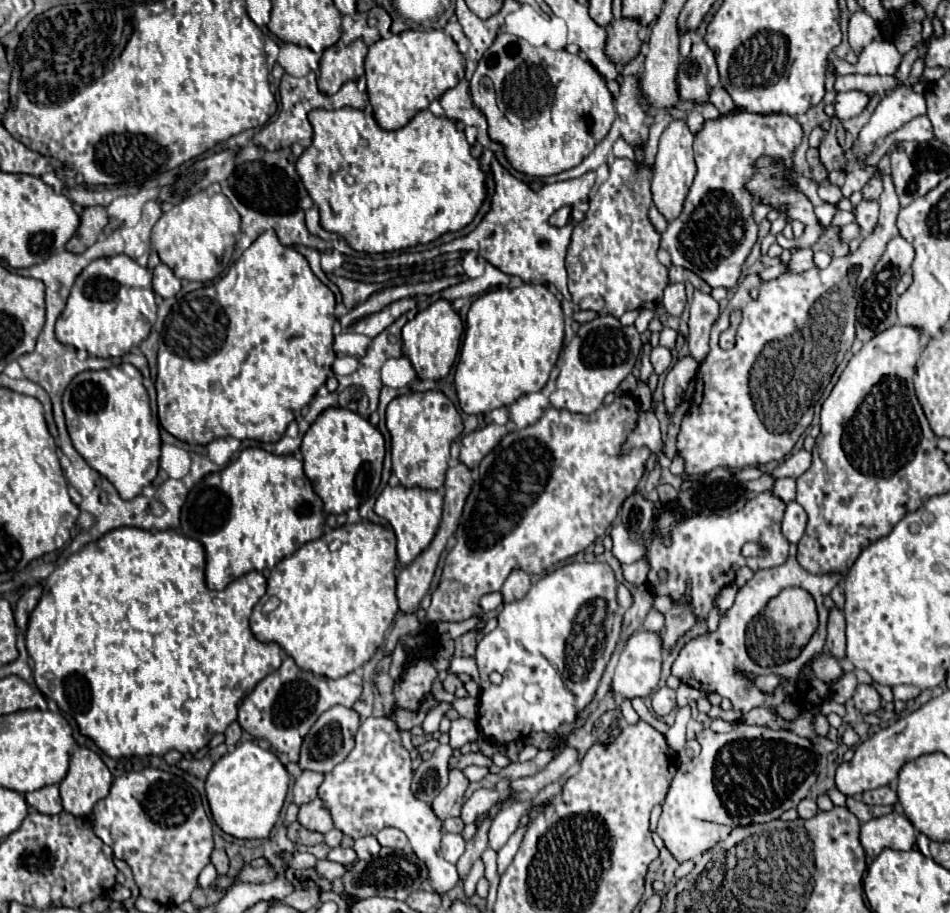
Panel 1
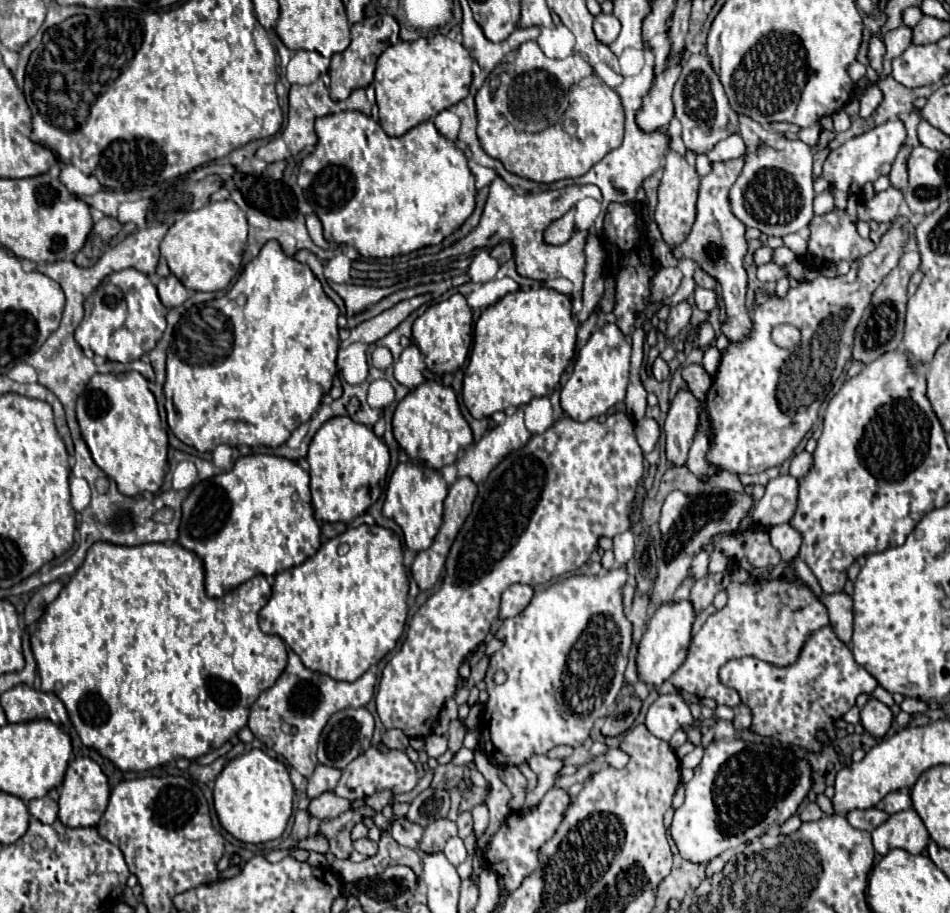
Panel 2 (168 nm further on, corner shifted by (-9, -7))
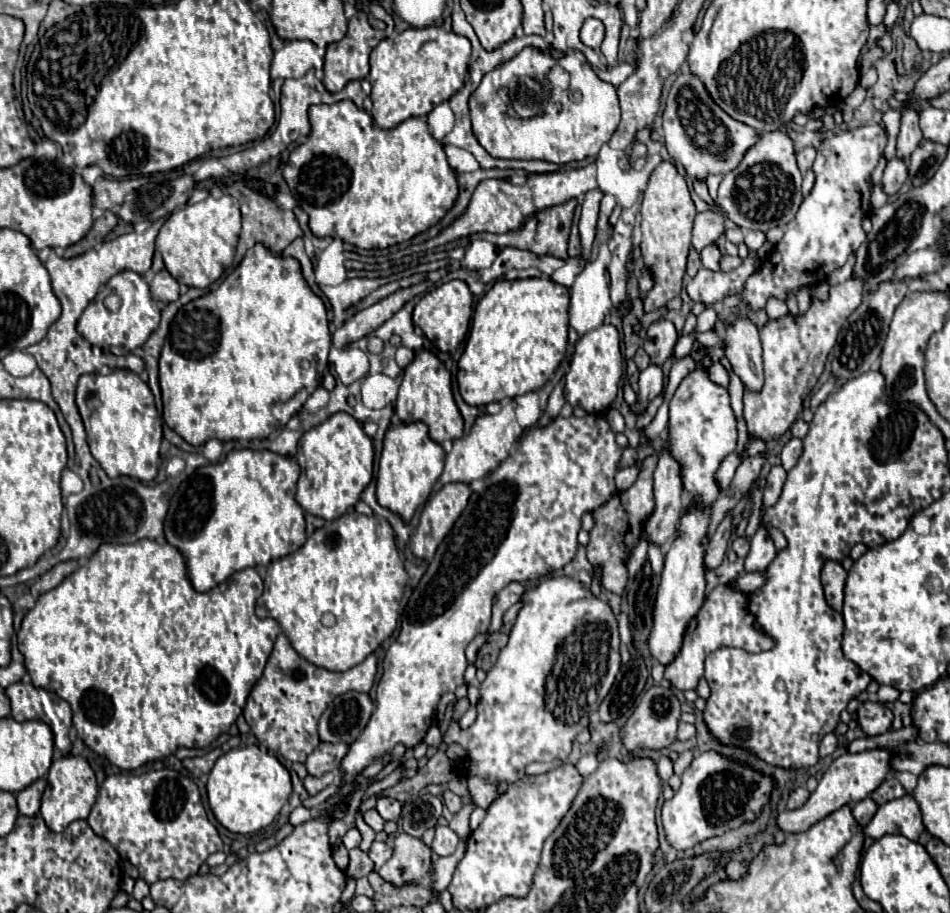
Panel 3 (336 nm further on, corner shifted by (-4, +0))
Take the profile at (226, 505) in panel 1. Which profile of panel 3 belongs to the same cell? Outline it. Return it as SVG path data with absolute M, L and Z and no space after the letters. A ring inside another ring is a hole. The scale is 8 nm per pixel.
M231 450L221 462L197 468L179 484L165 516L165 538L183 554L187 578L197 592L211 590L213 578L219 584L233 572L267 566L275 558L283 558L303 546L307 536L305 514L295 500L297 478L299 464L293 458L275 454L271 450Z

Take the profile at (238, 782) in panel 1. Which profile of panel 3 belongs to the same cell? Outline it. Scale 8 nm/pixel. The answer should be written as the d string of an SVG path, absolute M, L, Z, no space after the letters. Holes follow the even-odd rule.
M259 746L235 748L223 754L208 774L207 798L221 826L235 834L253 834L269 826L291 794L289 770Z

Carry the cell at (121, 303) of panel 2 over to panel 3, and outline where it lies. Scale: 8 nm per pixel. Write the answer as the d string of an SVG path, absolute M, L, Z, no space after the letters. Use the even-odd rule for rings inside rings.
M121 272L117 276L113 276L107 284L111 288L111 292L115 292L117 296L123 298L123 304L117 312L109 312L103 304L101 298L93 300L85 312L81 314L79 322L77 322L77 330L83 338L87 338L93 346L99 346L101 350L105 352L111 352L111 354L129 354L133 352L135 348L143 346L147 342L147 338L151 336L151 332L159 326L159 318L161 318L161 312L159 312L159 304L151 298L151 292L149 292L149 286L147 282L143 280L143 276L139 276L137 272Z

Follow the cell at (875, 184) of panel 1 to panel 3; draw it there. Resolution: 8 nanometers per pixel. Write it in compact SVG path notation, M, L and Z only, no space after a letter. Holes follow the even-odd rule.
M907 110L903 112L901 118L901 132L897 136L897 156L899 158L909 158L915 146L923 140L921 128L919 128L919 112L917 110Z

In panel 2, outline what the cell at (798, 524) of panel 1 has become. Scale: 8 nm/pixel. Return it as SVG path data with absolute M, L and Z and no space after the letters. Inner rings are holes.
M790 523L772 527L772 529L770 529L770 541L772 541L772 545L780 551L782 561L794 559L794 557L798 555L798 551L800 551L800 545L802 545L800 531L796 531Z

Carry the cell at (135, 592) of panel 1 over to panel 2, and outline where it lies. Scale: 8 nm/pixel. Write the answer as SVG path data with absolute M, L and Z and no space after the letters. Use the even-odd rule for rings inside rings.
M98 541L88 549L84 563L70 577L62 593L46 607L42 617L36 621L36 631L32 635L32 653L36 659L37 673L41 680L40 690L58 695L66 705L68 717L76 727L82 743L96 749L102 757L110 759L122 771L148 771L152 767L164 765L172 759L198 759L212 749L222 747L232 735L236 735L248 723L248 713L256 697L272 687L288 663L288 651L280 637L266 637L258 627L258 613L268 603L270 585L264 575L242 583L222 599L212 599L204 591L204 563L194 551L184 549L180 543L144 543L144 545L114 545L108 541Z

